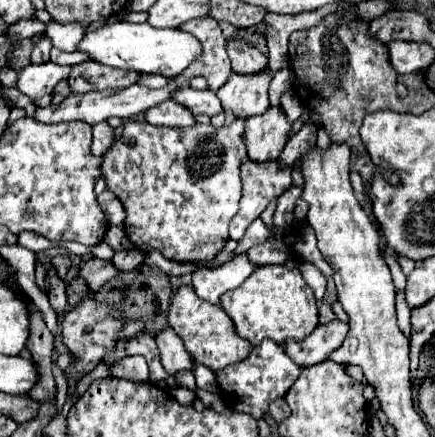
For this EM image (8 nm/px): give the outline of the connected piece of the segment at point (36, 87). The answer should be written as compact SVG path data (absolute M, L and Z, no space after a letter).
M54 62L30 64L18 74L18 90L36 100L50 94L60 80L68 80L68 72L72 72L72 66L60 66Z

